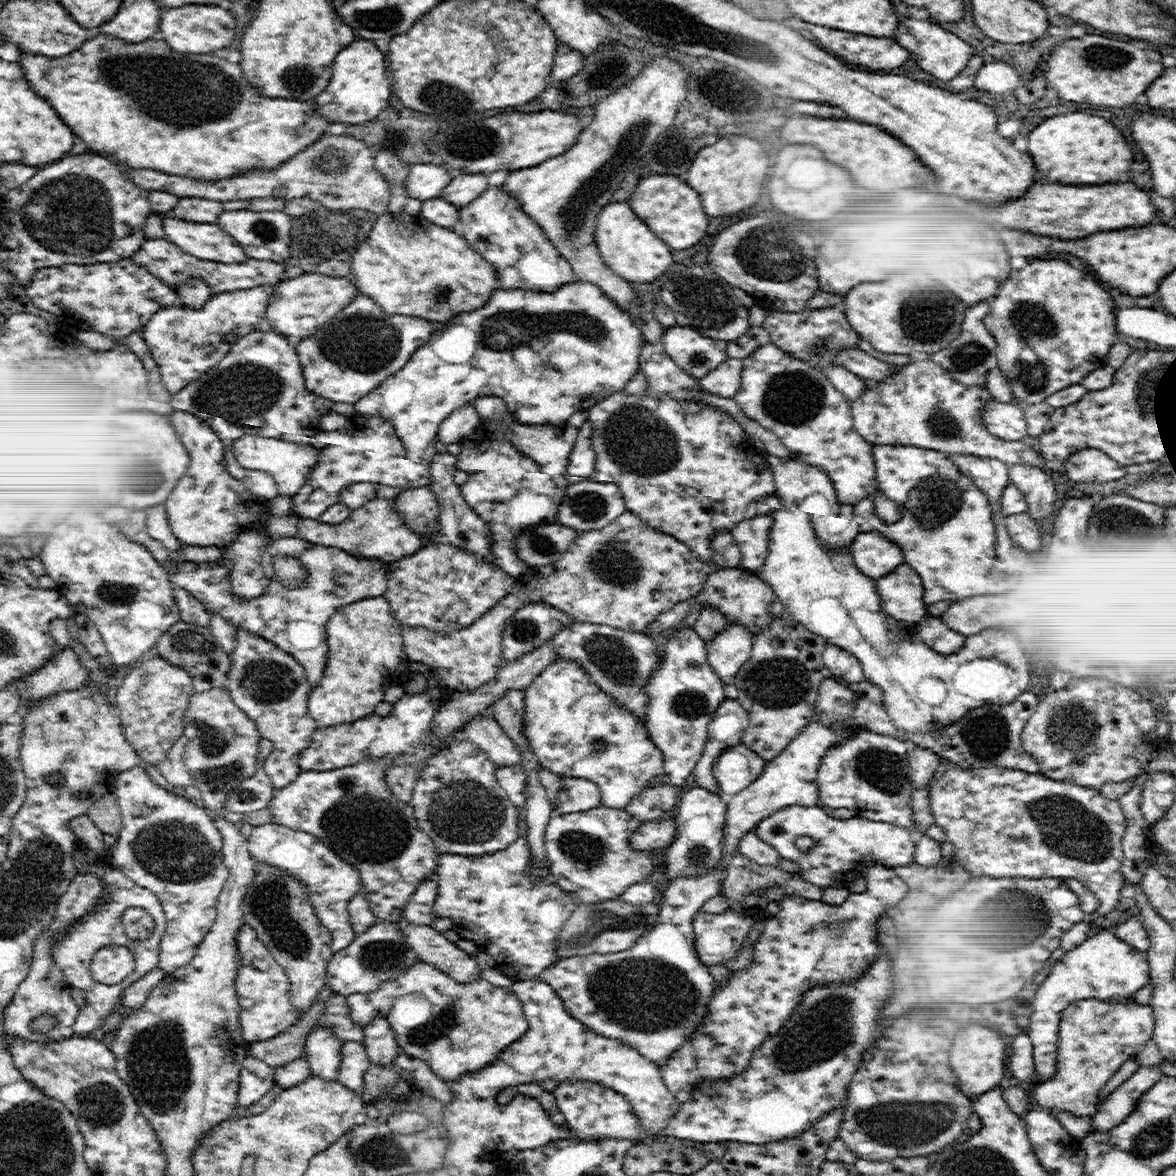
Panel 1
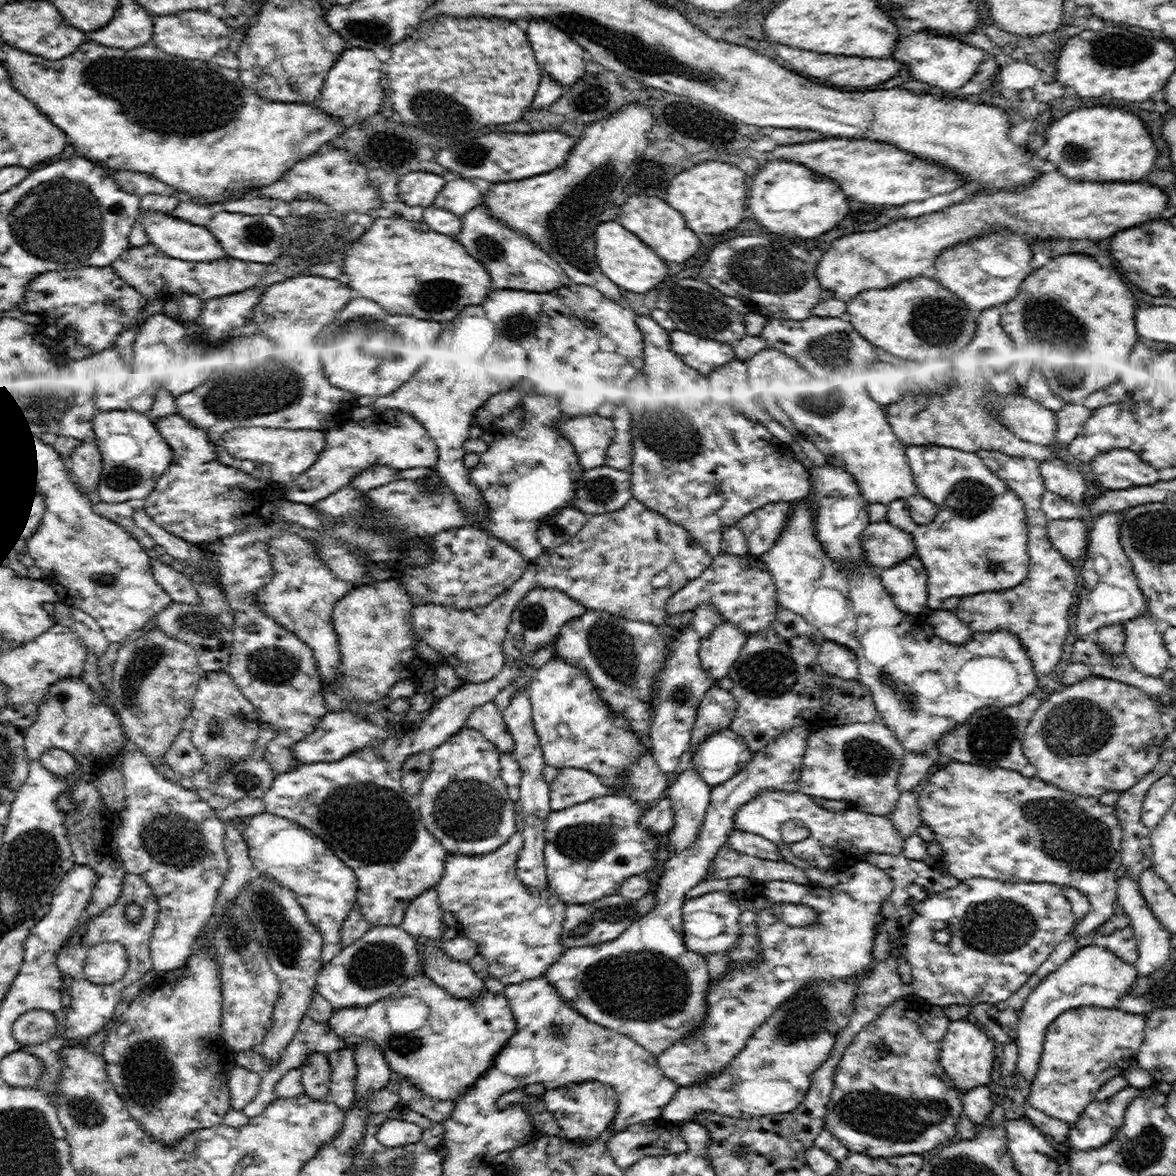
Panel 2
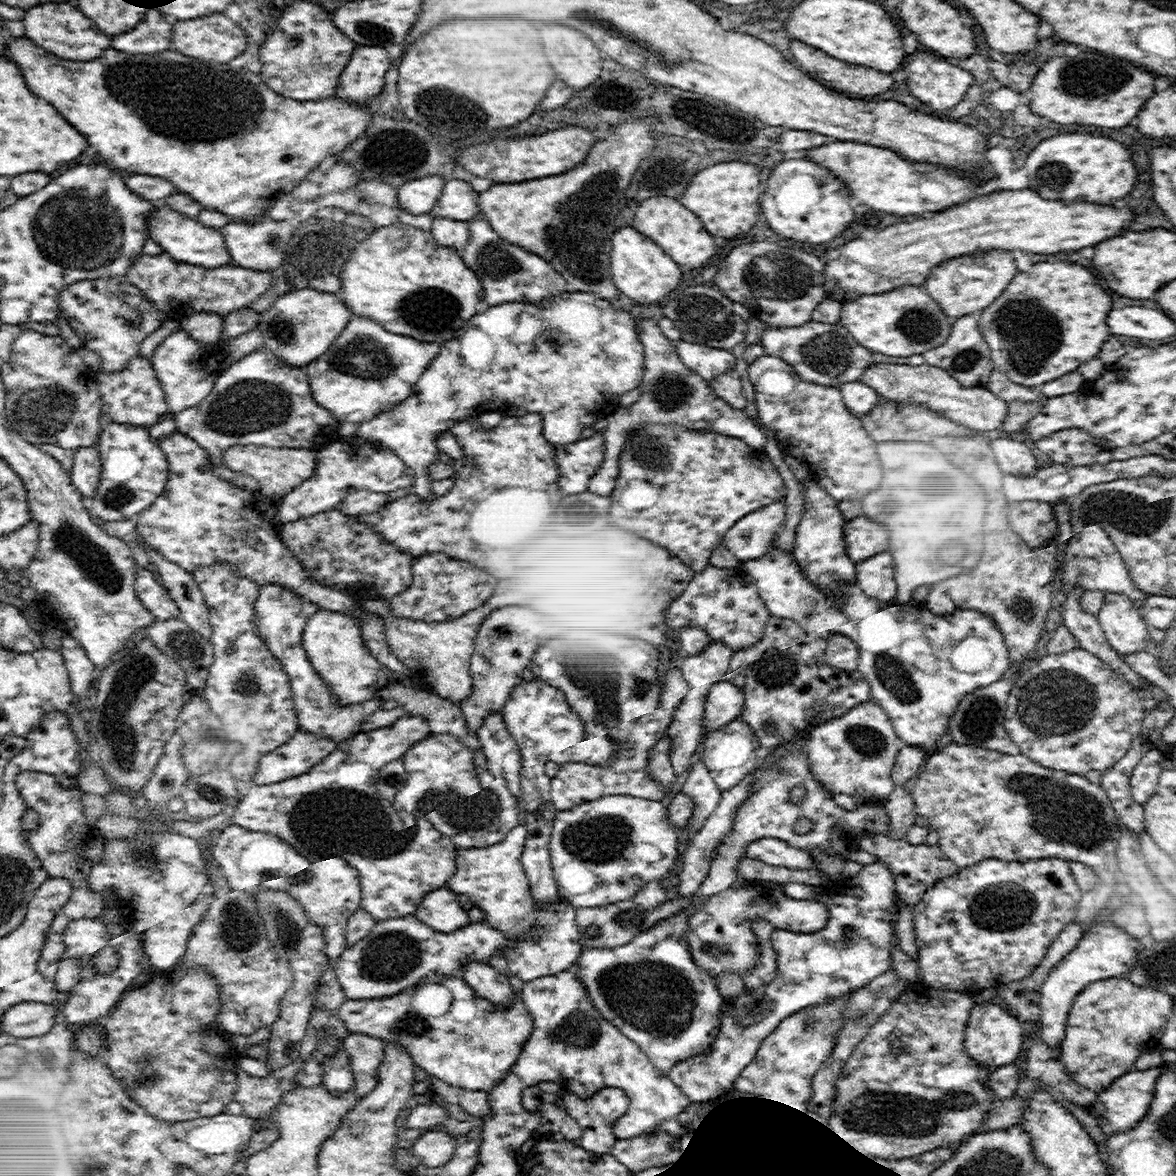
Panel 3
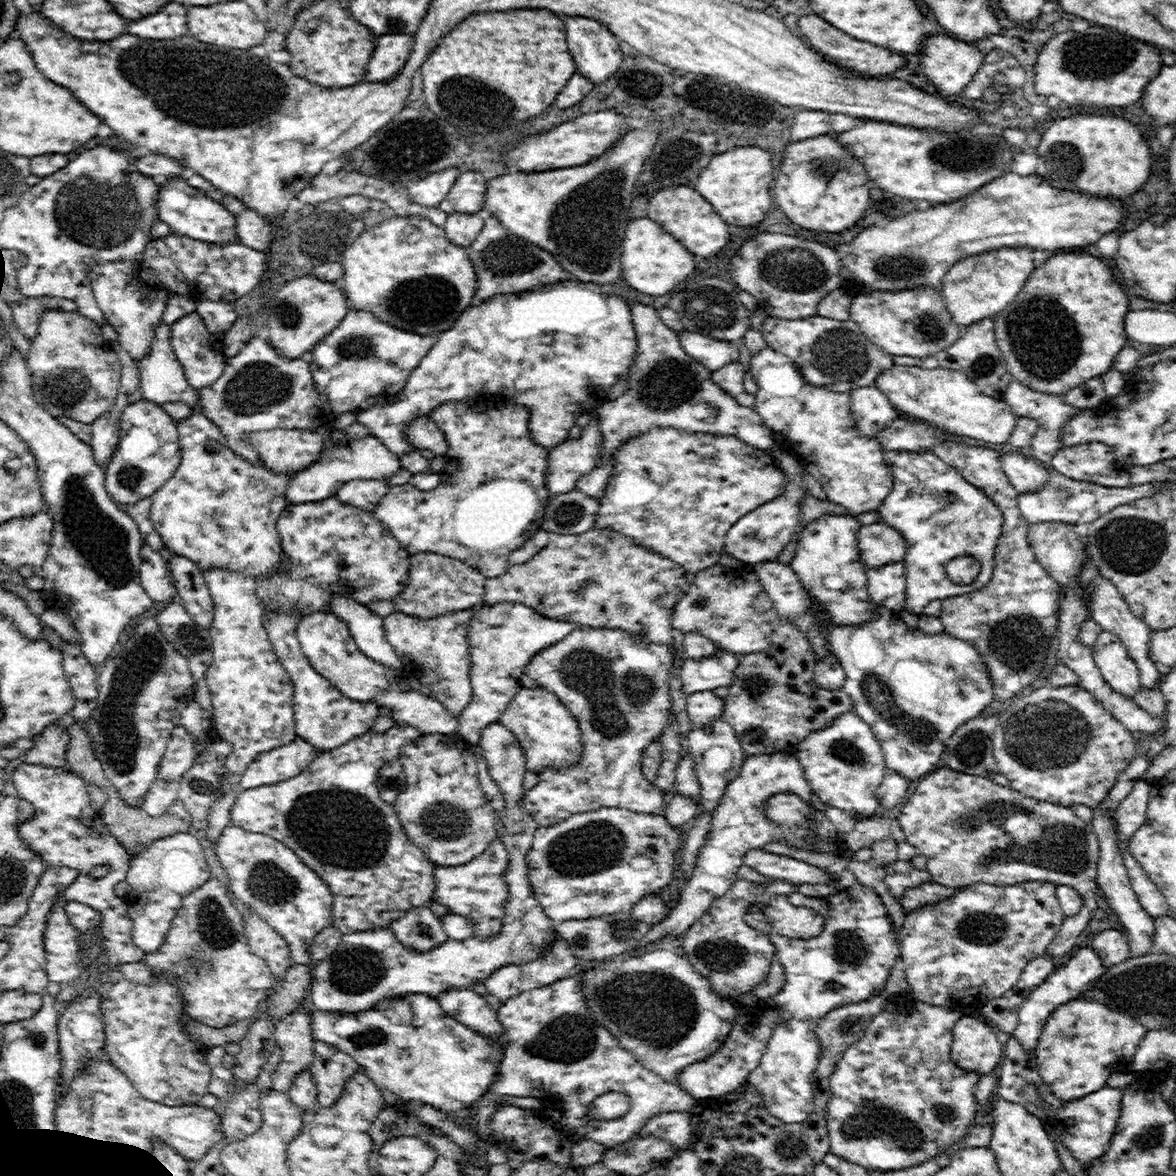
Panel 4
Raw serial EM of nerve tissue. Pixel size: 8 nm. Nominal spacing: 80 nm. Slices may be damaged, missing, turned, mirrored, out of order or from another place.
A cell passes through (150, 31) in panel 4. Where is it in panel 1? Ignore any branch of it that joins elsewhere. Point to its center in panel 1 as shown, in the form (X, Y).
(139, 19)

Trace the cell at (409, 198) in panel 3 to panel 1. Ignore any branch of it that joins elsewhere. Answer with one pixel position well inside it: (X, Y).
(427, 182)

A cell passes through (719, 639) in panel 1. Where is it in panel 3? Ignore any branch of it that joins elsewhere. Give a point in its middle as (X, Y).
(704, 672)

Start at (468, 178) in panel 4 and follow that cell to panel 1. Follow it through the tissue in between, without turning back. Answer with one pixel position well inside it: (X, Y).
(466, 188)

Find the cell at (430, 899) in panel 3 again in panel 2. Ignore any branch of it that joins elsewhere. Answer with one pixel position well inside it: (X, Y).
(424, 919)

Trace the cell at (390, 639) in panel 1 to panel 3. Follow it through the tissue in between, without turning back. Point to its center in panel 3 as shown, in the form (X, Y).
(335, 643)

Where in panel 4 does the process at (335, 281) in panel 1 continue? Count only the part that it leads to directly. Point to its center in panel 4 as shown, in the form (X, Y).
(304, 312)

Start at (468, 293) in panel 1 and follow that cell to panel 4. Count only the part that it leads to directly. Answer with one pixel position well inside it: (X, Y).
(403, 269)

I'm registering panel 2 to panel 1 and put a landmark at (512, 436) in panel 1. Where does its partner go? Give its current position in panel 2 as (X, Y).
(547, 424)

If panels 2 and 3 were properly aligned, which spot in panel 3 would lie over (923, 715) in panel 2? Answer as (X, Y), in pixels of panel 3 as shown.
(917, 698)

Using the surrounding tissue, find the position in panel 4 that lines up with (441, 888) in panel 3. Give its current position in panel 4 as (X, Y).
(414, 903)

